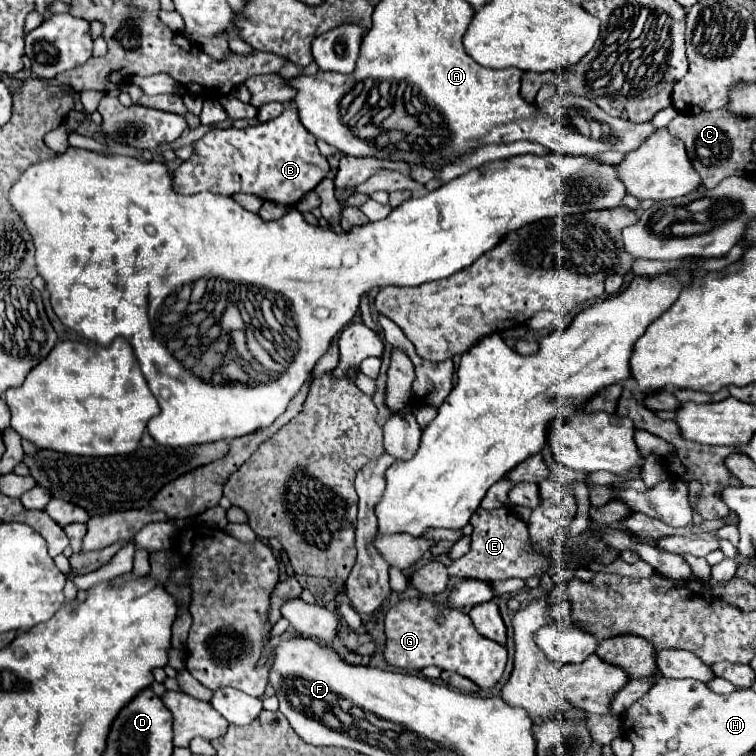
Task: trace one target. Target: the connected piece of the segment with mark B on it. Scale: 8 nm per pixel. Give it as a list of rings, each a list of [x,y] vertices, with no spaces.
[[[294,107],[280,117],[246,129],[214,129],[194,145],[194,155],[174,171],[174,189],[184,195],[210,191],[220,195],[252,193],[284,205],[298,203],[328,173],[328,161],[320,155],[316,139],[300,123]]]

